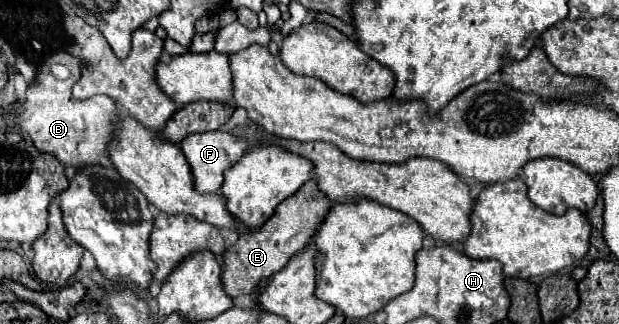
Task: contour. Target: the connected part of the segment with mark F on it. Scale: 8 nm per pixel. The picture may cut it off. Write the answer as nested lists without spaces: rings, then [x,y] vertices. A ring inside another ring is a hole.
[[[208,131],[208,133],[194,133],[186,139],[182,139],[180,149],[190,165],[192,177],[194,177],[194,189],[198,193],[216,193],[222,185],[222,175],[226,169],[238,163],[238,159],[246,153],[246,143],[236,141],[228,131]]]

